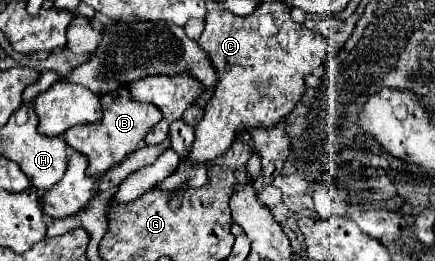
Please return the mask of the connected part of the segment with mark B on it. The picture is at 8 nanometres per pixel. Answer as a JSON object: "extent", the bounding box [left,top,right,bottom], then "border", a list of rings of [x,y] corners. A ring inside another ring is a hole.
{"extent":[64,89,162,177],"border":[[[118,89],[118,91],[106,93],[100,99],[102,99],[102,111],[104,111],[104,117],[102,117],[100,123],[76,125],[76,127],[70,127],[64,133],[66,143],[74,151],[78,151],[78,153],[88,157],[86,175],[90,175],[90,177],[100,177],[108,169],[112,169],[118,163],[122,163],[130,153],[136,151],[138,143],[146,137],[146,133],[162,119],[162,113],[160,113],[158,107],[146,105],[146,103],[142,105],[142,103],[132,101],[126,89]]]}

